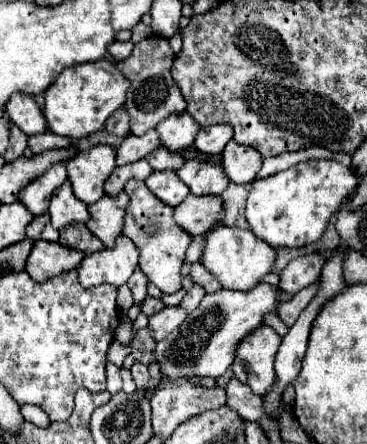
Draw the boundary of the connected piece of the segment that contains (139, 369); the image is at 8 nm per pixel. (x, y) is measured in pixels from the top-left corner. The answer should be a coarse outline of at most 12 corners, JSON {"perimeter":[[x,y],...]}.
{"perimeter":[[140,361],[132,365],[136,387],[142,389],[148,381],[148,367]]}

